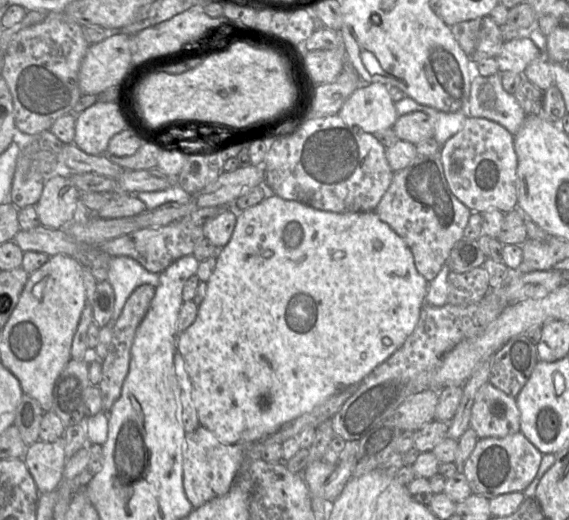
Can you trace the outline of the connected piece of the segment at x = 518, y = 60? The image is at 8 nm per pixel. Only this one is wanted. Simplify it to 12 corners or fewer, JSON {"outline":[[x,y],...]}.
{"outline":[[526,32],[505,42],[496,61],[499,72],[523,74],[540,57]]}

